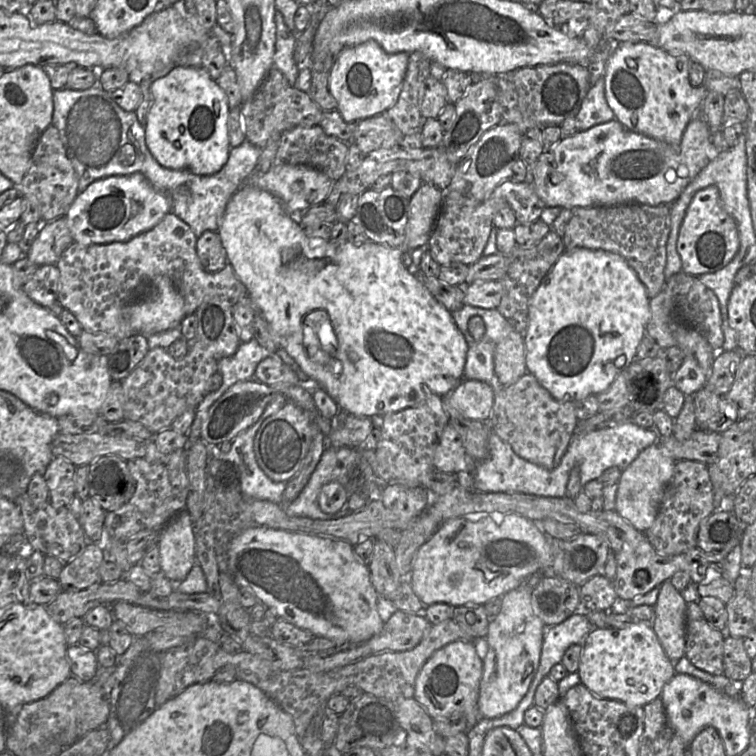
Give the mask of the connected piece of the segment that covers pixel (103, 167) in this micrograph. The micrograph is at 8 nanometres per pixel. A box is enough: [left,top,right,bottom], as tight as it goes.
[52,83,262,238]

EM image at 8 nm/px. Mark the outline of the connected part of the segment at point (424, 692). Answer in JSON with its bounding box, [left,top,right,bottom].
[413,640,483,731]

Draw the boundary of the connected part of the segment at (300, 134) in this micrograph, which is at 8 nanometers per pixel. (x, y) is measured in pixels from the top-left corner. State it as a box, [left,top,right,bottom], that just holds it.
[273,125,348,181]

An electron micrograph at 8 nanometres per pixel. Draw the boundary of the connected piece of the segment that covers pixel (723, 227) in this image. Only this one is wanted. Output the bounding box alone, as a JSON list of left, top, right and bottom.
[677,185,739,276]

